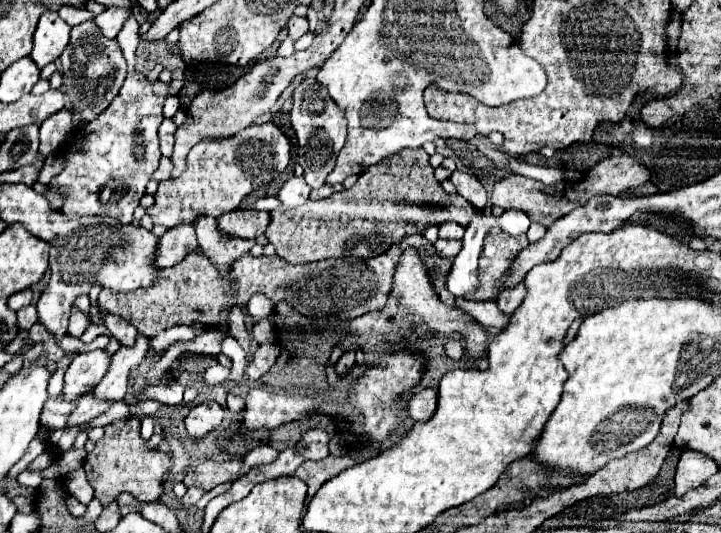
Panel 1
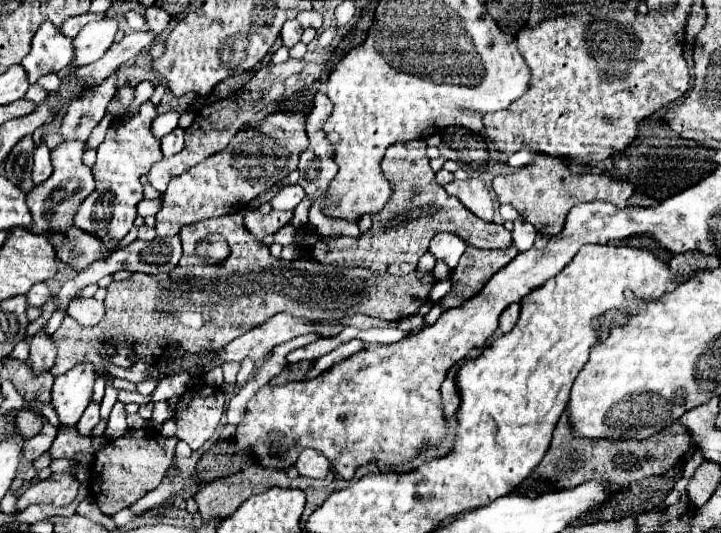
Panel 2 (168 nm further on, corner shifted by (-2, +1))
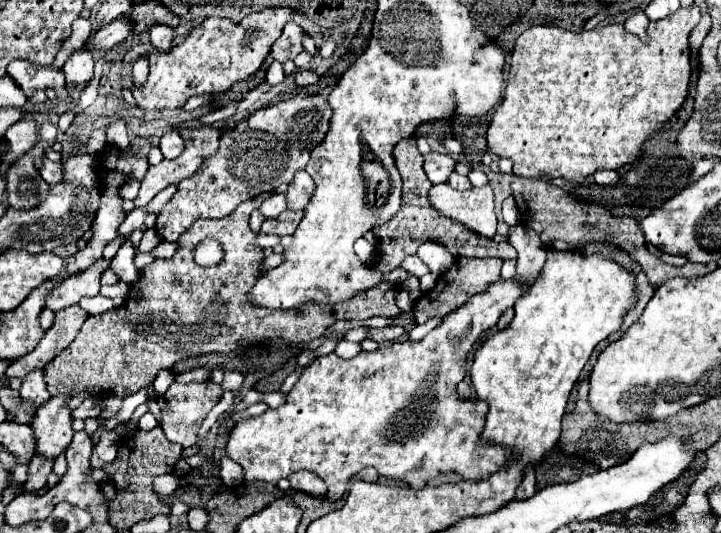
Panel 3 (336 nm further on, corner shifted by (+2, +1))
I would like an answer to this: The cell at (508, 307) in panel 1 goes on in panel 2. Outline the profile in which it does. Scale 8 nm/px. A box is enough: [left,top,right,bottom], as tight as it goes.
[499,303,519,331]

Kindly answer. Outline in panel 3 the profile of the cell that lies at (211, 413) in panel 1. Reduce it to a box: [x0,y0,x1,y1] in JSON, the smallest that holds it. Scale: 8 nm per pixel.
[157,381,223,447]

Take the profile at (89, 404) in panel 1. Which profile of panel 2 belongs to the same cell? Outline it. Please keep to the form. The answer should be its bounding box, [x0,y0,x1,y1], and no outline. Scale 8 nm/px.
[51,427,93,459]

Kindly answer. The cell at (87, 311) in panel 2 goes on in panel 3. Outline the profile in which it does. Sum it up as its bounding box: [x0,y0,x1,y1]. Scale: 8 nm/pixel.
[81,295,113,315]

